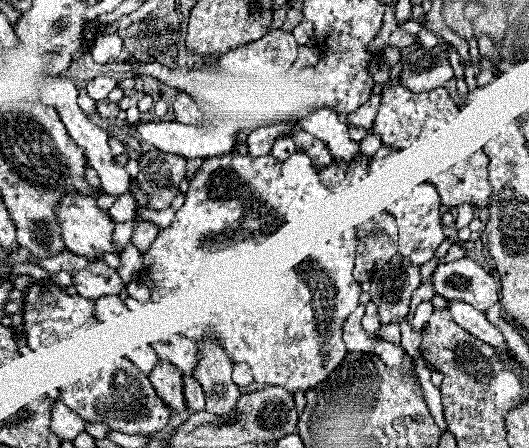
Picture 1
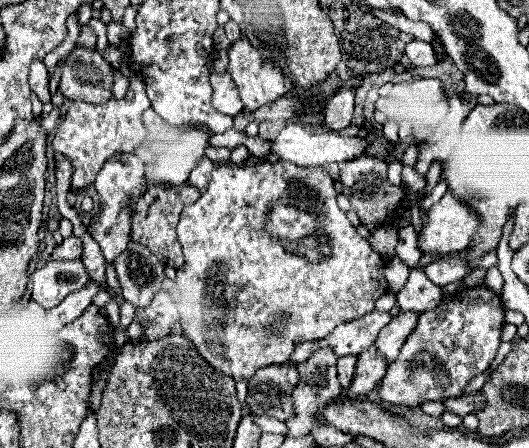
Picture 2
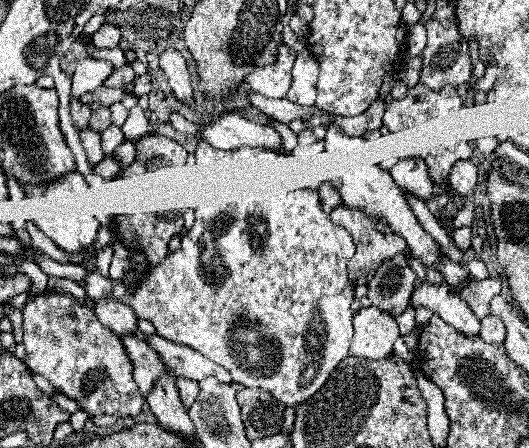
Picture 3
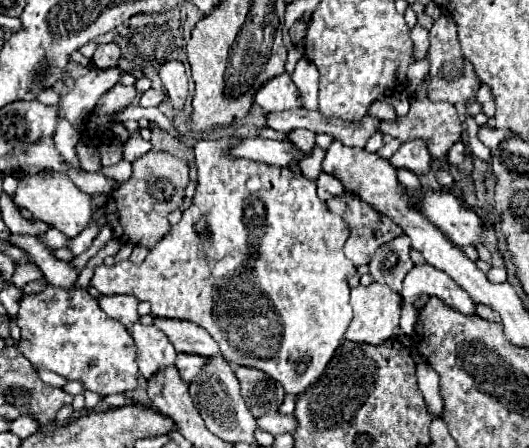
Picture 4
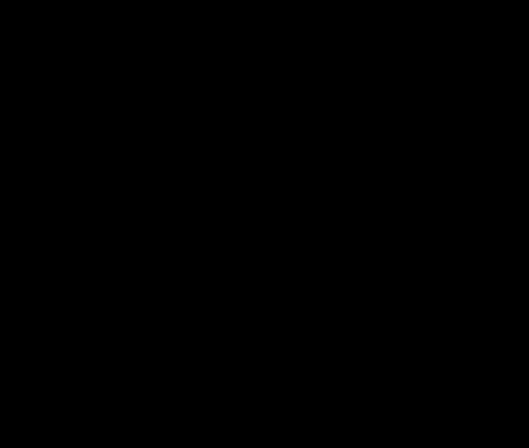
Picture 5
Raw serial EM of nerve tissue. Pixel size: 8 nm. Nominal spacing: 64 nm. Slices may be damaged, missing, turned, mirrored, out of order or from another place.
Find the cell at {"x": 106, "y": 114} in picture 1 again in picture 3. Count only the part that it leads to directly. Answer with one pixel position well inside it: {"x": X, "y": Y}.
{"x": 101, "y": 119}

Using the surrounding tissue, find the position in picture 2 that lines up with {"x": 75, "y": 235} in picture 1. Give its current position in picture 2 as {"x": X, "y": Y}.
{"x": 446, "y": 247}

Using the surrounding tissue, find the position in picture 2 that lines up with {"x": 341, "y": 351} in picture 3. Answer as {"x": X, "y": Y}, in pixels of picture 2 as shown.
{"x": 189, "y": 332}

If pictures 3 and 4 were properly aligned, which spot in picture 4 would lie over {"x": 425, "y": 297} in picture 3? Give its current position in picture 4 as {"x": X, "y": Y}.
{"x": 424, "y": 283}

